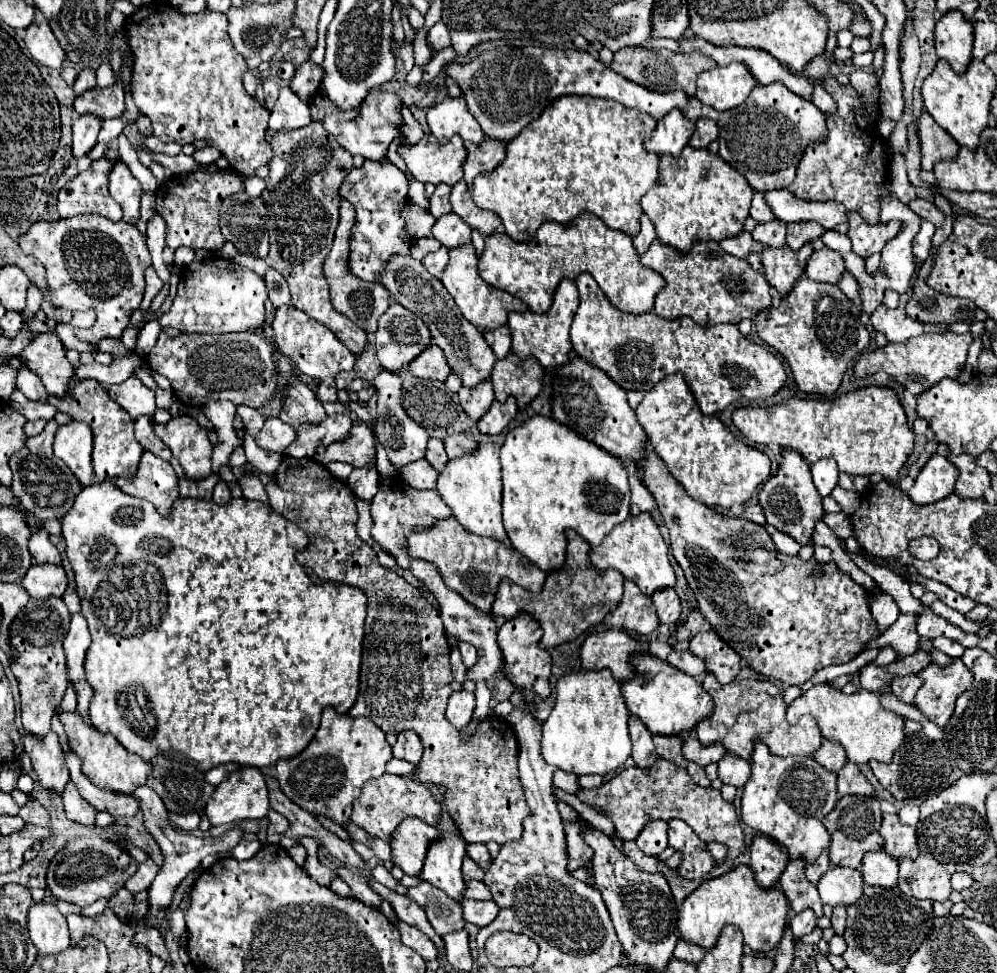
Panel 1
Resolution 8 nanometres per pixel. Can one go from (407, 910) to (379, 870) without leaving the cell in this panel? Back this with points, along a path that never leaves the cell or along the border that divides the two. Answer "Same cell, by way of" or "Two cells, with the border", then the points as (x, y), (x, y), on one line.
Two cells, with the border (371, 878), (375, 879), (379, 884), (382, 884), (384, 887), (389, 888), (389, 890), (392, 890), (397, 894), (407, 895)

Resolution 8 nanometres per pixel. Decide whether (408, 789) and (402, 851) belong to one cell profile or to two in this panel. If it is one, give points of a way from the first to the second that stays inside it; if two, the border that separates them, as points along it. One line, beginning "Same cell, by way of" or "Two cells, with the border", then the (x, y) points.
Two cells, with the border (388, 841), (393, 839), (394, 833), (398, 831), (398, 827), (402, 825), (403, 820), (415, 817), (416, 819), (423, 820), (425, 823)

